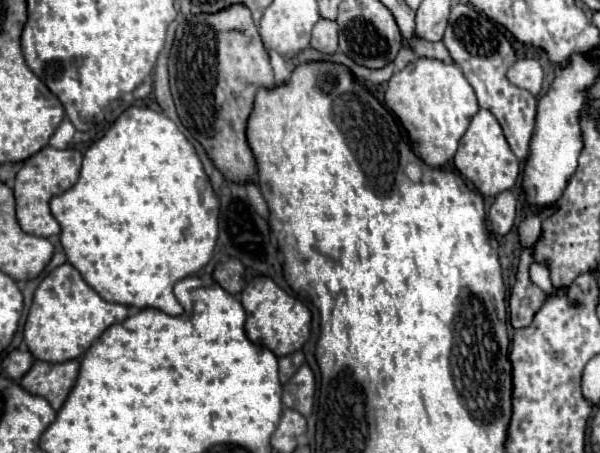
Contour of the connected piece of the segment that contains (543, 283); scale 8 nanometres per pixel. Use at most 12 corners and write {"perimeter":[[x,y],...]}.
{"perimeter":[[530,266],[530,280],[544,292],[556,292],[544,266]]}

